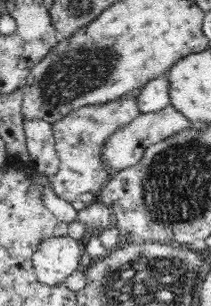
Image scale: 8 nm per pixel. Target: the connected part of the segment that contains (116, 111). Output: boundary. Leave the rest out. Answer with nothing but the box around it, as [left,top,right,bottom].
[44,98,139,203]

